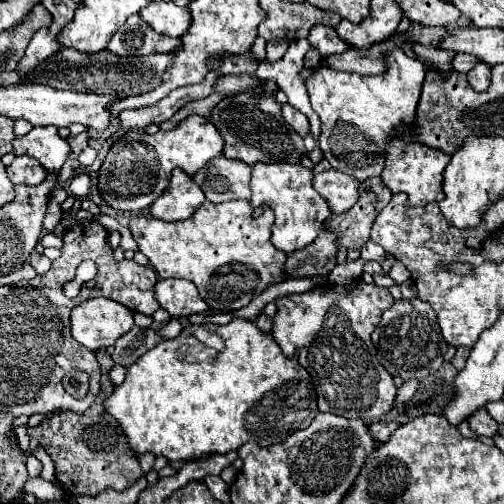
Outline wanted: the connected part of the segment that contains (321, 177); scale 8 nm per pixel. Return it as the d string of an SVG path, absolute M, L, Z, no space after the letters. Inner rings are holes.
M335 169L313 175L313 187L327 199L333 213L349 211L359 199L359 181Z

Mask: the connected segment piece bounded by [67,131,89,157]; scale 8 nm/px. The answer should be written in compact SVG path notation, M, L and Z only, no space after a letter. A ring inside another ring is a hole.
M83 131L83 135L69 135L67 143L71 145L71 155L77 157L77 153L87 147L87 141L89 141L89 133L87 131Z

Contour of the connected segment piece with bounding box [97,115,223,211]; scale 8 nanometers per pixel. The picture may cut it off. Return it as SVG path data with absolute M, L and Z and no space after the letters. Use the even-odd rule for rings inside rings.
M189 115L175 129L157 131L155 135L147 135L139 129L127 131L111 145L109 153L103 159L103 165L99 167L97 187L101 199L115 211L143 211L151 205L151 201L163 195L175 167L193 175L205 167L209 159L221 155L221 151L223 139L219 131L201 115Z

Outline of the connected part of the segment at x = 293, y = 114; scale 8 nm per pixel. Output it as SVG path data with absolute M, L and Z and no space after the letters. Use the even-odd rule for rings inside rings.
M289 103L281 105L281 113L283 113L283 119L285 119L291 127L295 127L295 131L299 131L299 135L305 135L305 133L309 131L309 121L307 121L307 117L305 117L299 109L295 109L293 105L289 105Z

